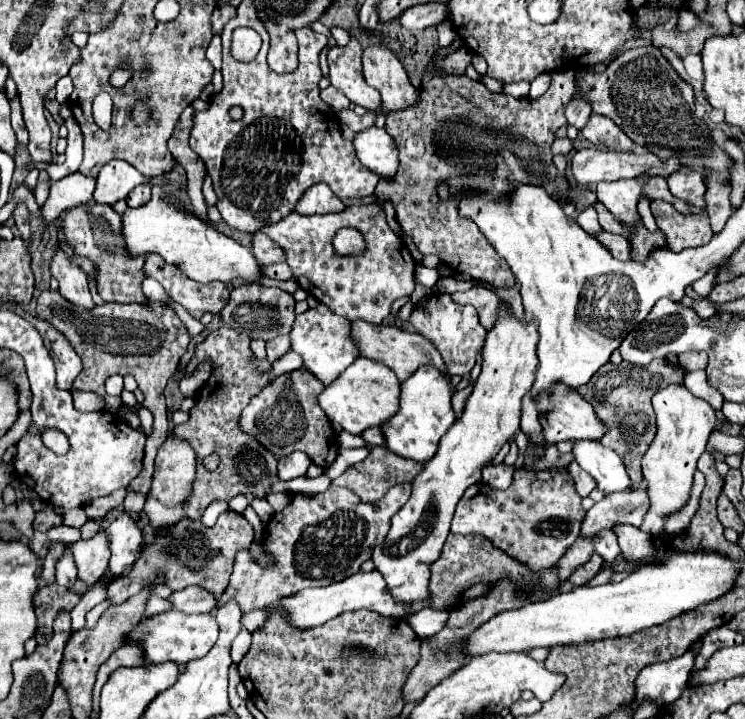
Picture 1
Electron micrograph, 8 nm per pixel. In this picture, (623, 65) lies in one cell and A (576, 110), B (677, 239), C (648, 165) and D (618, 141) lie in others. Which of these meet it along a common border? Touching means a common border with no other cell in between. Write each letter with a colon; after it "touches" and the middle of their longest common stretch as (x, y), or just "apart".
A: touches (590, 102)
B: touches (709, 224)
C: touches (667, 159)
D: touches (618, 127)

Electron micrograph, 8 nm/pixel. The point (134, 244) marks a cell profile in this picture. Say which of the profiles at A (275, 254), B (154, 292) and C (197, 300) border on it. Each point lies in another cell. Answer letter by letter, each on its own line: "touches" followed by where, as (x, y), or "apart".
A: touches (255, 257)
B: apart
C: touches (184, 271)

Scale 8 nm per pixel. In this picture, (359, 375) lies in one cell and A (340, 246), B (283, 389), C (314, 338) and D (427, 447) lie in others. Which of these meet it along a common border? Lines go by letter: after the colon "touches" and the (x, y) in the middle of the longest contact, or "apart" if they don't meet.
A: apart
B: touches (320, 406)
C: touches (342, 371)
D: touches (396, 408)

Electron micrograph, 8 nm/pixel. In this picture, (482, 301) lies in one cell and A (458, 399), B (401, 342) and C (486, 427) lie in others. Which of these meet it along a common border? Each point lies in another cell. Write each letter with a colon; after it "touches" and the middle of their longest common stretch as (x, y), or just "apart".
A: apart
B: apart
C: touches (496, 313)

